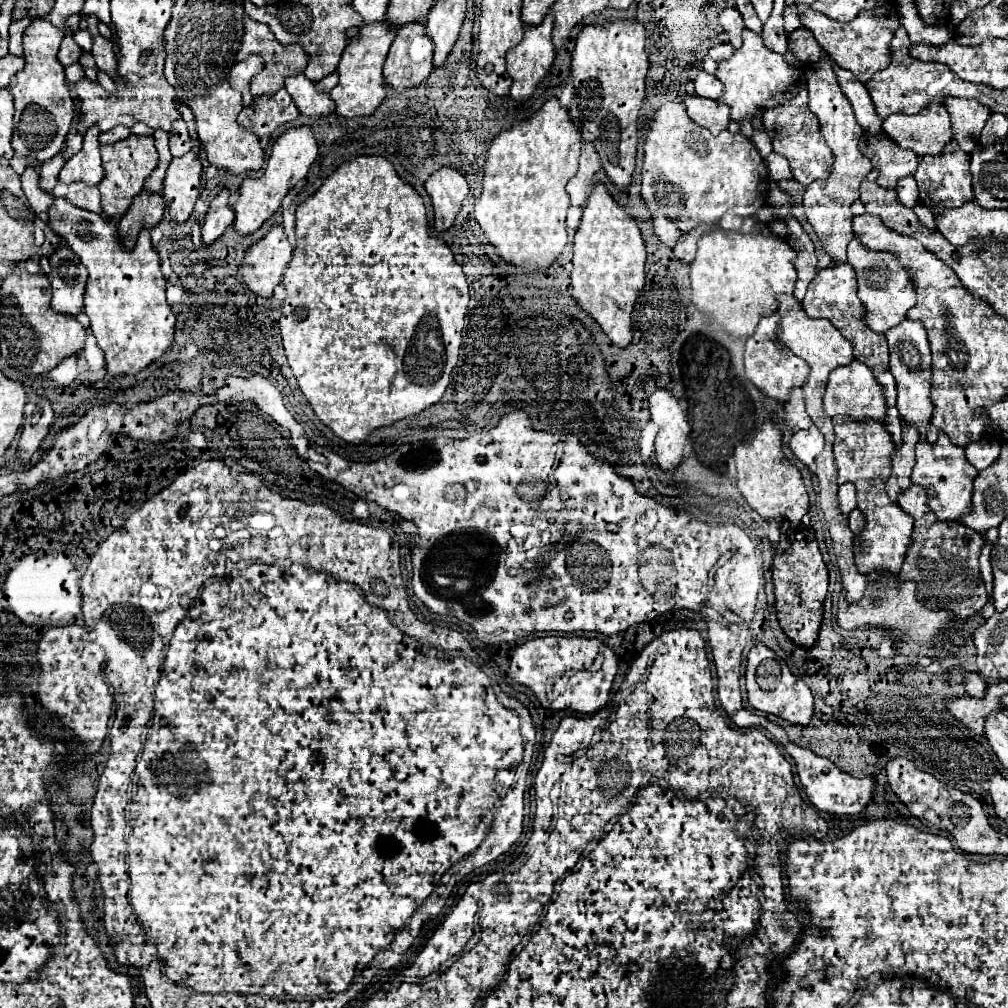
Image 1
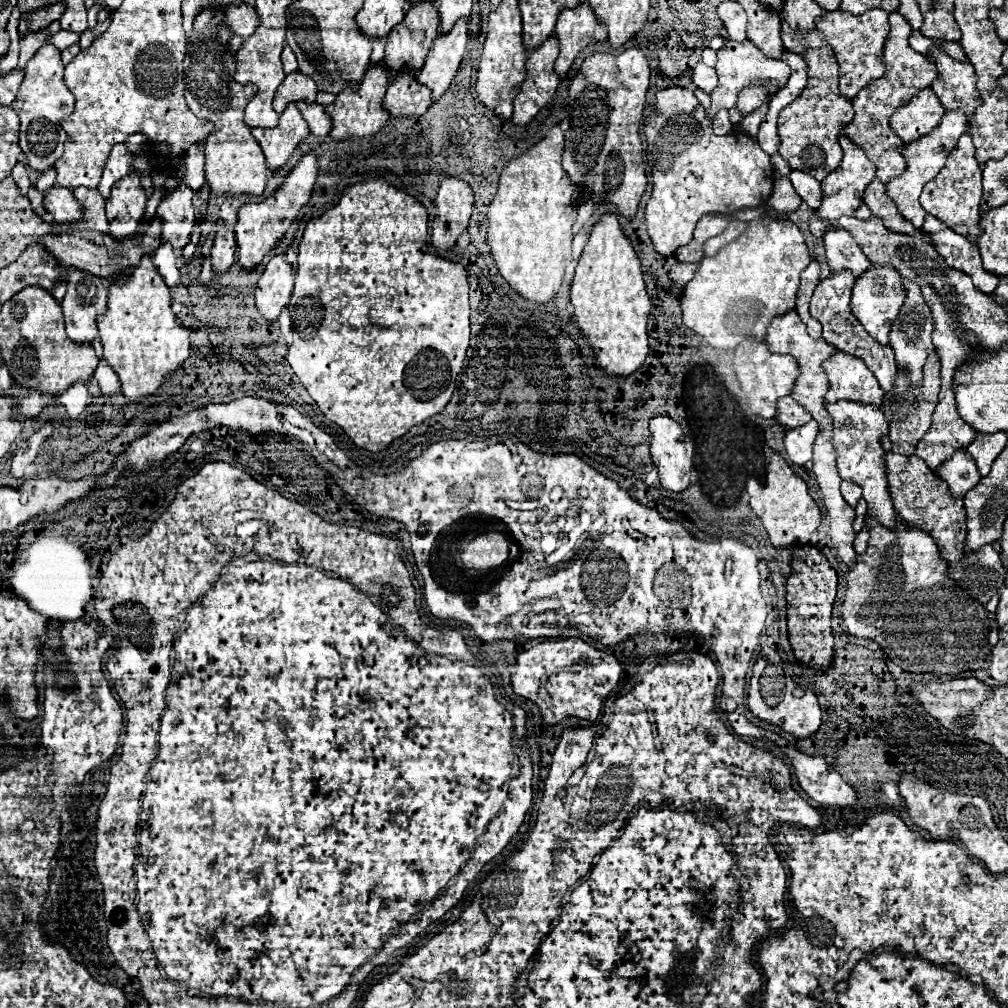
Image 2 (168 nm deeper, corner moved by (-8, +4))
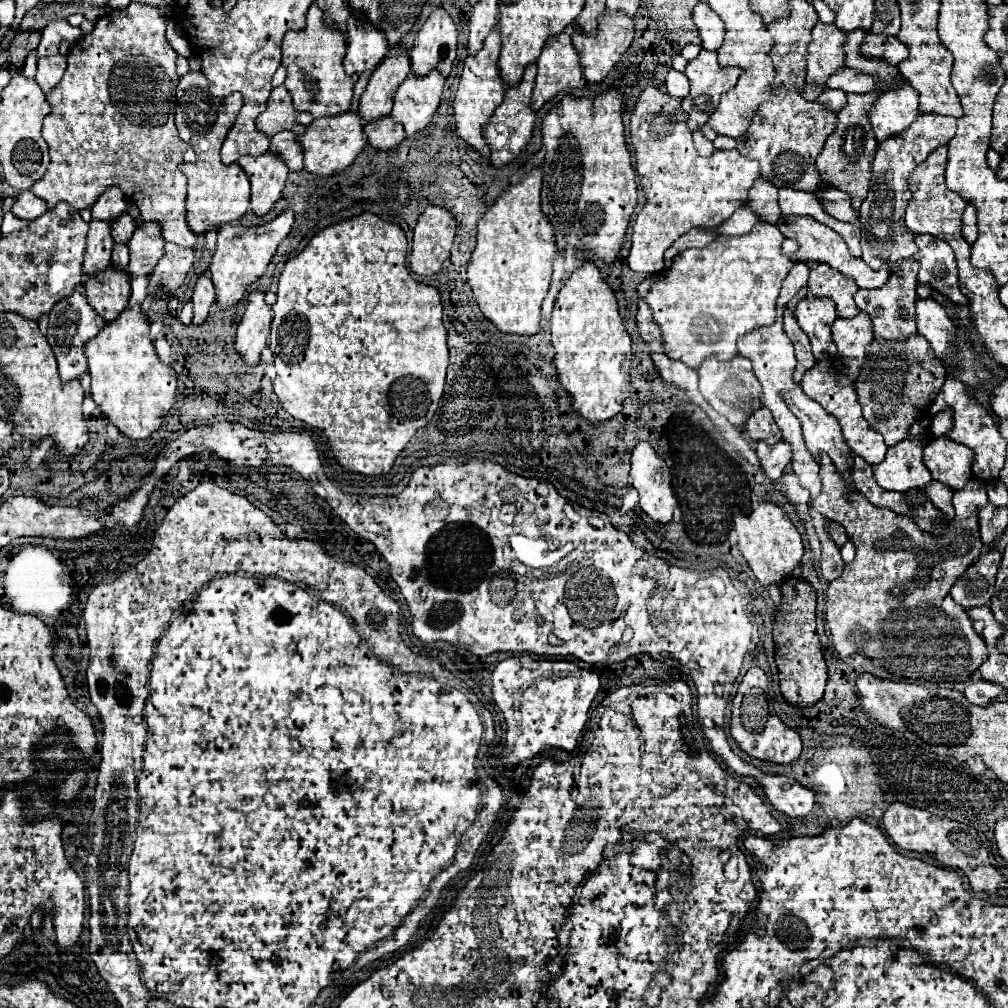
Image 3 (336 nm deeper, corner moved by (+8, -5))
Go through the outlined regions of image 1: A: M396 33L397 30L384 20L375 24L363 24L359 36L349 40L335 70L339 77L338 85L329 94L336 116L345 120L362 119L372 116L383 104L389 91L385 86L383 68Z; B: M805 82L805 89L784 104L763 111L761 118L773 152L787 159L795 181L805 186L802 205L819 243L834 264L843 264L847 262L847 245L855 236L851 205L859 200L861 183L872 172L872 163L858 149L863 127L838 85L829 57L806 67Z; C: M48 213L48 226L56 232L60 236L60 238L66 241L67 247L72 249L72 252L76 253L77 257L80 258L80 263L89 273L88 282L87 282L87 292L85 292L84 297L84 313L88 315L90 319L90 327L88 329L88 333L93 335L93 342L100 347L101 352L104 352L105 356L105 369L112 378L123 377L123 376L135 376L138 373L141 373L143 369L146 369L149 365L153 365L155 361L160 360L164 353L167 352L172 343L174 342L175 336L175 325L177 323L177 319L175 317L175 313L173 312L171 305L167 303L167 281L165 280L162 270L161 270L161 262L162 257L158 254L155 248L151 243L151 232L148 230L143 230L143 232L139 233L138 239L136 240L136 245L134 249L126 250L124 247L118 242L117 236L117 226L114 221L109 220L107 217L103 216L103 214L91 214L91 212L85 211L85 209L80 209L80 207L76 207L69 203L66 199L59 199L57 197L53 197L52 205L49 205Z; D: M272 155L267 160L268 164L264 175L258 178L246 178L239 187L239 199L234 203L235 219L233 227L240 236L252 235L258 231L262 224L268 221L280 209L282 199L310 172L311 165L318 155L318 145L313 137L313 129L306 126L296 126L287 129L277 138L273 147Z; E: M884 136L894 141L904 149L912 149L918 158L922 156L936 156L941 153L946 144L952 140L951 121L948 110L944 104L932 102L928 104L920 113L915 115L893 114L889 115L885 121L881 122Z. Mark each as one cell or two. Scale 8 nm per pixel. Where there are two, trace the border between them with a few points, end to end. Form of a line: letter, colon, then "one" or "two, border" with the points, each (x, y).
A: one
B: two, border (806, 87), (807, 106), (816, 117), (833, 163), (825, 178), (805, 186)
C: one
D: one
E: one

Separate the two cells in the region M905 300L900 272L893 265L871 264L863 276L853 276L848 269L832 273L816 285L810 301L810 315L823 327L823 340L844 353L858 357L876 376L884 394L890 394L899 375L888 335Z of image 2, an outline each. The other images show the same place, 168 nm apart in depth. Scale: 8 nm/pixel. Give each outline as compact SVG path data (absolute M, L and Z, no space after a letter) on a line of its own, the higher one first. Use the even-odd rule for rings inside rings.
M871 264L863 276L857 277L851 293L850 309L856 320L868 331L878 343L889 344L888 335L892 324L898 318L905 300L905 287L900 272L893 265Z
M848 269L832 273L822 279L816 285L810 301L810 315L820 322L823 327L823 340L828 341L831 346L844 353L850 353L858 357L876 376L884 394L890 394L894 388L895 381L899 375L899 369L895 360L895 352L889 344L881 344L868 334L859 320L853 316L850 309L851 293L857 277L853 276Z

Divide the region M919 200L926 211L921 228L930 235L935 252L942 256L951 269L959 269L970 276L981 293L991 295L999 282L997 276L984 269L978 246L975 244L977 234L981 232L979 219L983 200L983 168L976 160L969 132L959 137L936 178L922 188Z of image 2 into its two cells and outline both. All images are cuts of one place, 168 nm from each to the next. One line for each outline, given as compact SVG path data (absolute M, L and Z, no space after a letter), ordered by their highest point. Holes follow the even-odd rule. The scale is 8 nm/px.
M969 132L959 137L956 145L946 156L945 165L936 174L936 178L931 179L922 188L919 200L926 214L940 219L948 225L948 228L975 243L977 234L981 232L979 219L982 212L981 200L983 200L983 168L976 160L975 148Z
M925 215L921 228L930 235L935 252L942 256L951 269L959 269L970 276L981 293L991 295L996 290L998 277L986 272L975 243L948 228L948 225L933 215Z

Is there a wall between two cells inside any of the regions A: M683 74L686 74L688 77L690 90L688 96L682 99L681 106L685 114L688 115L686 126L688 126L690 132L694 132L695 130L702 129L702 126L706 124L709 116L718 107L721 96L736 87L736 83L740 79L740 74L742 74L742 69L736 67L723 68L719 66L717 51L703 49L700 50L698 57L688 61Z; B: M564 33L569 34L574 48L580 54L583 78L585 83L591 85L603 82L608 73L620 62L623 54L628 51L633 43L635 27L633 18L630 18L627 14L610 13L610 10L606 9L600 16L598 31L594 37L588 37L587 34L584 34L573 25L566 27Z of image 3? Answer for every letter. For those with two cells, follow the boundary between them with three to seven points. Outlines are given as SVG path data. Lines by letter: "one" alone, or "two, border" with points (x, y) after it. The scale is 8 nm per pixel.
A: one
B: one

